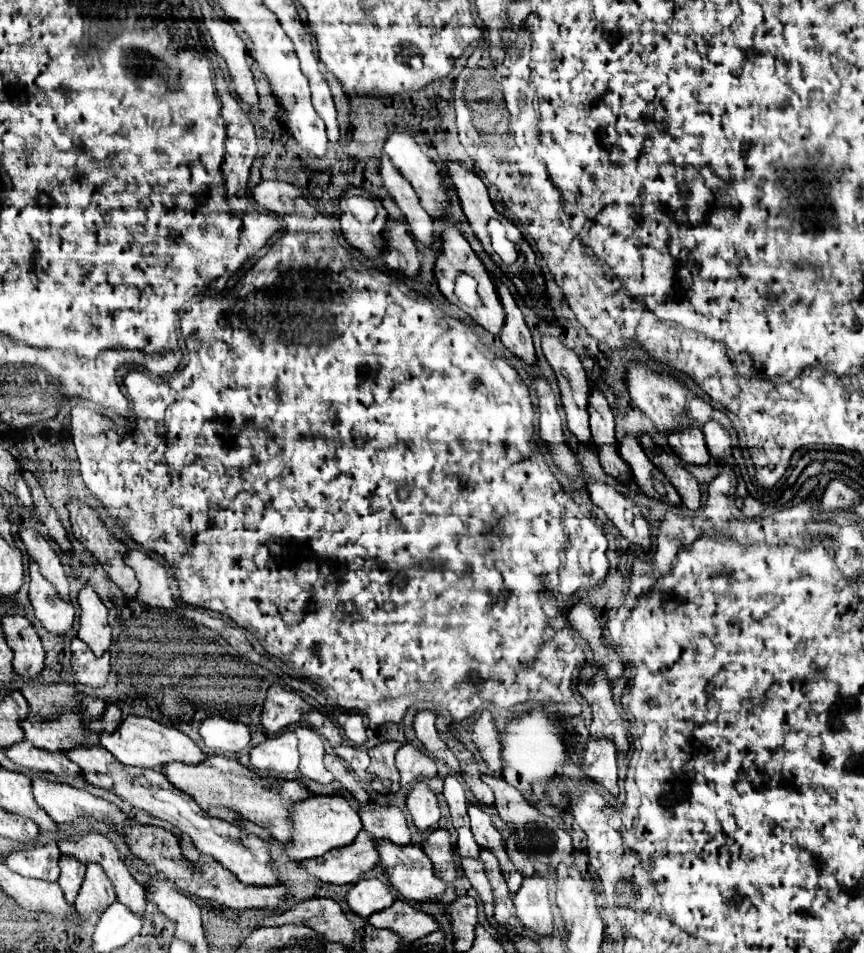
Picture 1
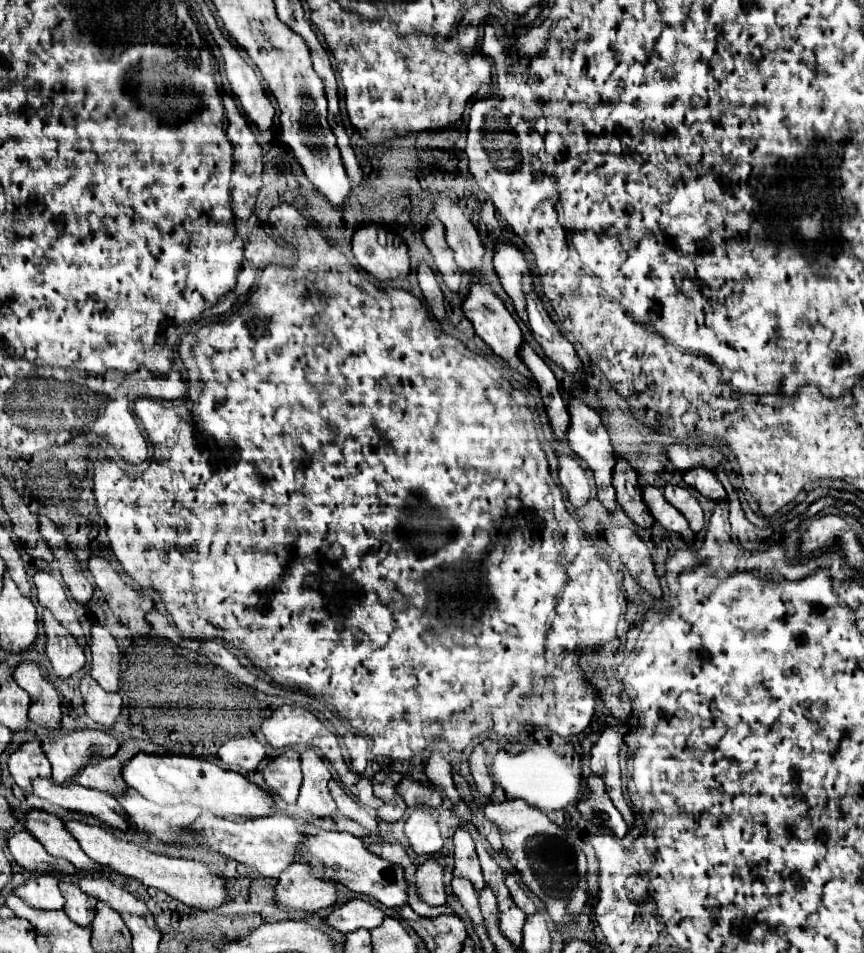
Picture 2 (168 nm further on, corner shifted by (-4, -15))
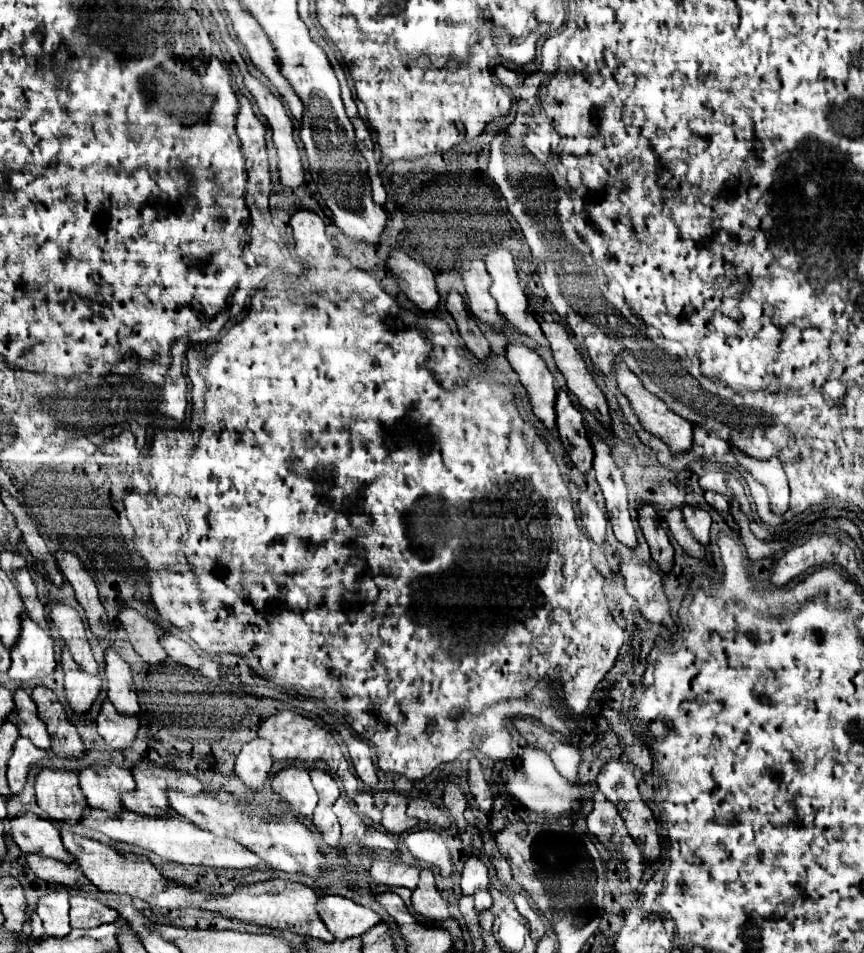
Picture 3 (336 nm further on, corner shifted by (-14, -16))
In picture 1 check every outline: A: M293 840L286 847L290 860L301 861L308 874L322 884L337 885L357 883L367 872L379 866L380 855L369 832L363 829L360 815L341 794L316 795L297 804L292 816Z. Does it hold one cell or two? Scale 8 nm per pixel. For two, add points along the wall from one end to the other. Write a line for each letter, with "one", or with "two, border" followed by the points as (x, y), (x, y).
A: two, border (362, 828), (353, 841), (342, 846), (332, 847), (317, 857), (301, 861)

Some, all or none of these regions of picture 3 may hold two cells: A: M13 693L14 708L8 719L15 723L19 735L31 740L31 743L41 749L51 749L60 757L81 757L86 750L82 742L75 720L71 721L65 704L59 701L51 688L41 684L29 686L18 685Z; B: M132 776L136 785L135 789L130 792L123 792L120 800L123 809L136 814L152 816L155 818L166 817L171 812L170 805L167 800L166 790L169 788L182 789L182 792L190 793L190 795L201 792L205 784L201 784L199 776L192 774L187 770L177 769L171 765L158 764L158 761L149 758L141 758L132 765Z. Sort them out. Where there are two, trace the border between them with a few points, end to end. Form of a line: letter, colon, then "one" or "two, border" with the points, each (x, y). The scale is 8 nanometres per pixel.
A: two, border (30, 688), (29, 695), (36, 705), (38, 716), (46, 724), (50, 747)
B: one

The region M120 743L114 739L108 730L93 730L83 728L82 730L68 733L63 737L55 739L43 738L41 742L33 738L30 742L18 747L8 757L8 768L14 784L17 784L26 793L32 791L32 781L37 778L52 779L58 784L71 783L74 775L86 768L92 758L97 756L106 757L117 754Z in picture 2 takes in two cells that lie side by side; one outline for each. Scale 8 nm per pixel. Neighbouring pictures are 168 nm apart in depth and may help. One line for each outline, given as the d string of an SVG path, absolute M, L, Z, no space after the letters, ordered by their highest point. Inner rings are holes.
M82 730L55 739L43 738L42 748L52 763L52 780L58 784L71 783L74 775L86 768L92 758L117 754L120 743L108 730Z
M34 738L10 753L8 758L8 768L14 784L17 784L26 793L34 793L32 791L34 779L52 779L52 763L43 752L42 742Z

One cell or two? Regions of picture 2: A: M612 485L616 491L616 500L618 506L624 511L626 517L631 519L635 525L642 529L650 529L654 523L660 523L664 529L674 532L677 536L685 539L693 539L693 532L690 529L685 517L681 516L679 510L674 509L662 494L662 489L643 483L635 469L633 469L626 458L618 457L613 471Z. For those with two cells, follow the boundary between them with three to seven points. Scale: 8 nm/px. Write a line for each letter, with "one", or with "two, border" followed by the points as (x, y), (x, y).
A: two, border (643, 483), (641, 486), (642, 499), (648, 508), (651, 518), (655, 522)

